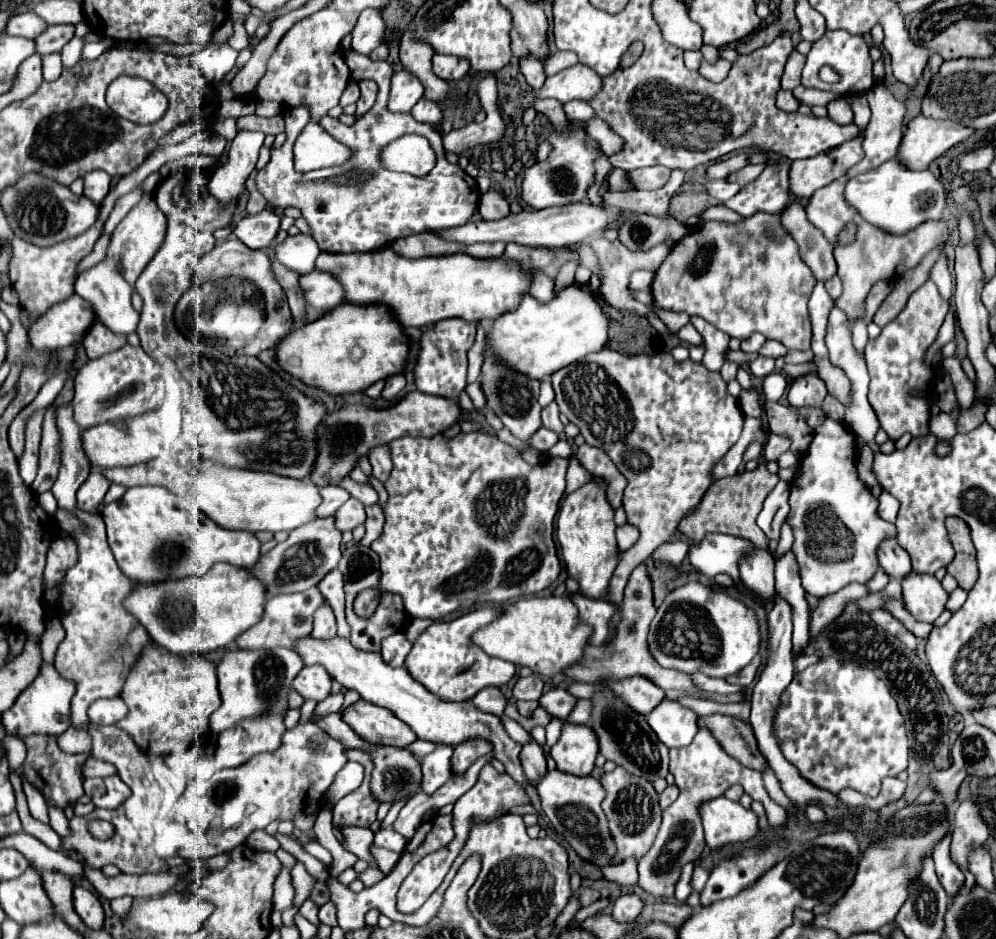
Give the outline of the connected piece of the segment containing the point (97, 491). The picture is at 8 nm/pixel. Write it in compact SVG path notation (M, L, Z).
M91 472L87 482L77 492L77 508L89 514L97 514L107 490L109 490L109 480L101 472Z

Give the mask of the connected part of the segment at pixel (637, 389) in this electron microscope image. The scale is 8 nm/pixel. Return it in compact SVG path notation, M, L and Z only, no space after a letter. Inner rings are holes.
M599 350L587 354L583 360L561 368L551 376L555 402L559 404L561 414L569 418L569 422L577 424L581 436L587 444L603 448L609 458L619 466L621 474L629 480L623 496L623 506L627 512L627 522L635 524L641 532L641 538L633 548L623 552L619 566L609 582L607 600L613 604L621 604L623 588L627 584L629 574L635 566L645 562L651 552L669 542L675 534L677 522L697 506L701 494L711 486L709 470L713 462L723 458L729 448L739 440L743 430L743 412L737 406L737 398L727 392L727 384L719 372L707 370L703 364L693 360L685 360L683 364L675 362L671 354L637 354L623 356L613 350Z

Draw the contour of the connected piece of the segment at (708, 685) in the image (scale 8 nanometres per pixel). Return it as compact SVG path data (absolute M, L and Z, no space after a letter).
M693 674L693 682L697 682L697 686L701 686L703 690L711 692L711 694L733 694L733 692L741 692L743 688L737 684L729 684L725 680L719 680L719 678L709 678L705 674Z

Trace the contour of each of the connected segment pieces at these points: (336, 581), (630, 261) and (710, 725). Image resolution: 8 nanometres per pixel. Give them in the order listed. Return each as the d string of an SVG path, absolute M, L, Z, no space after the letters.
M331 570L321 582L319 582L319 590L325 596L325 600L329 602L329 606L333 608L335 616L337 616L337 634L341 636L349 636L351 628L345 620L345 592L343 592L343 576L339 574L339 570Z
M599 236L599 238L595 238L593 242L591 242L591 248L595 250L595 254L597 254L597 258L599 258L599 266L601 266L601 270L603 270L603 296L605 296L605 300L613 306L613 308L619 308L619 310L629 310L629 312L637 312L637 314L641 314L641 316L645 316L647 318L647 312L649 312L649 308L645 308L645 306L641 306L639 302L635 302L631 296L629 296L629 276L631 276L631 272L635 272L635 270L657 270L657 266L667 258L667 254L671 252L671 248L667 246L667 244L659 244L659 246L655 246L655 248L651 248L651 250L639 250L639 252L631 252L627 246L623 246L619 240L615 240L615 242L609 242L609 240L605 240L603 236Z
M723 714L699 716L697 718L697 726L709 730L715 736L715 740L721 744L721 748L729 756L733 756L737 762L741 762L743 766L759 770L759 772L767 766L767 762L761 756L761 752L747 746L747 742L743 740L743 736L739 734L739 730L735 728L731 716L723 716Z

